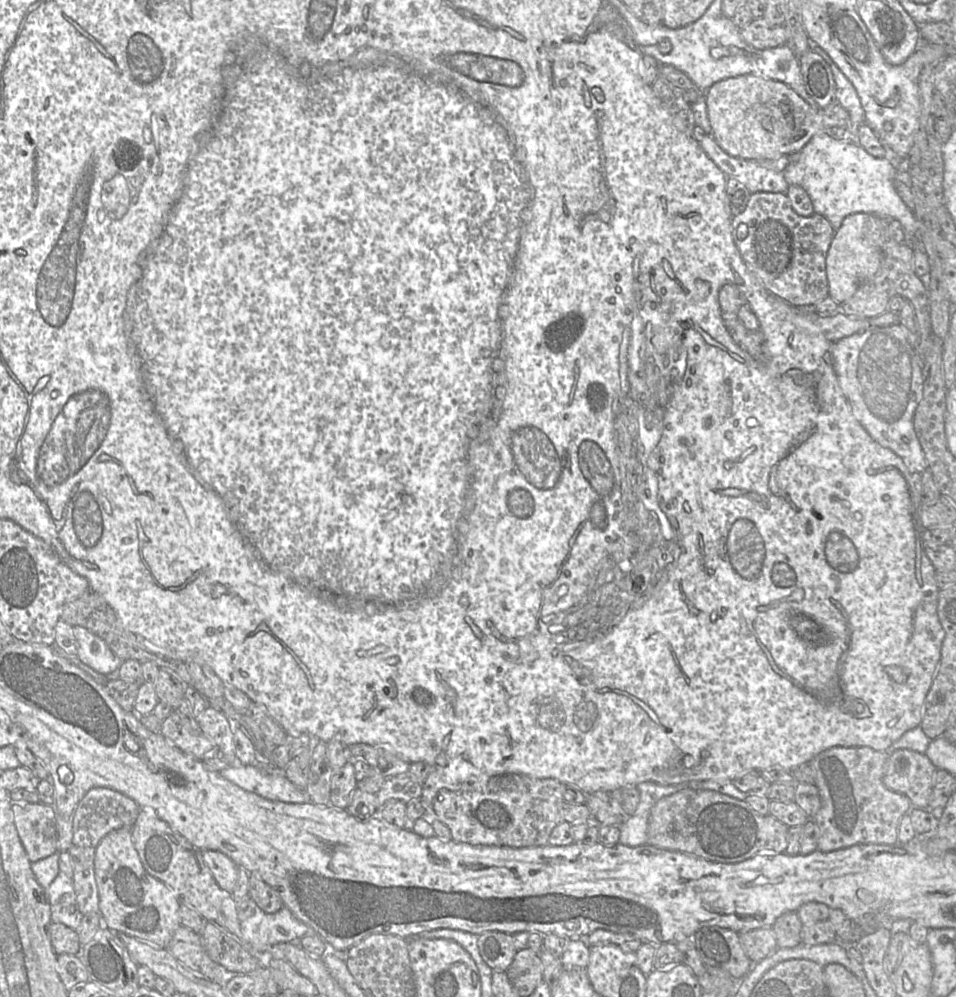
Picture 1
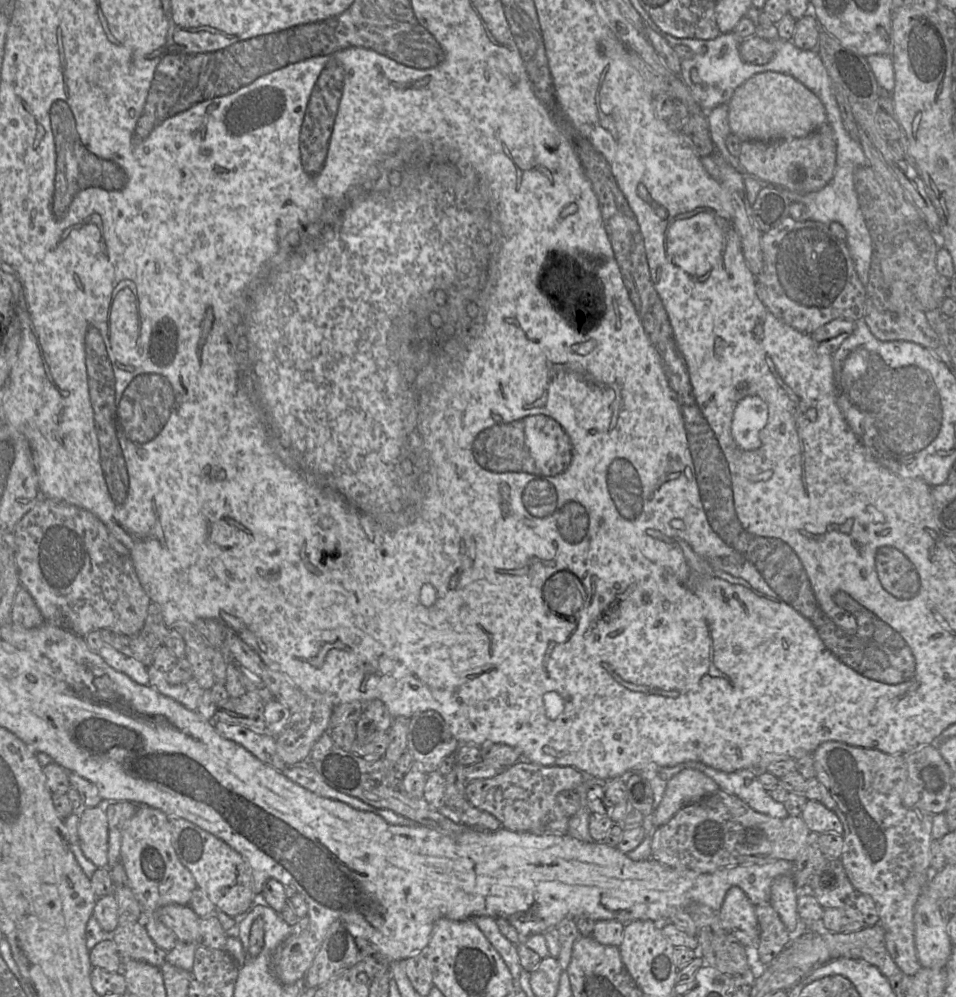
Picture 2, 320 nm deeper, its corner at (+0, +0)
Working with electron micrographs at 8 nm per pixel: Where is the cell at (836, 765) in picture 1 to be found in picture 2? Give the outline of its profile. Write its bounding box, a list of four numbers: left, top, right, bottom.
[813,741,932,974]

